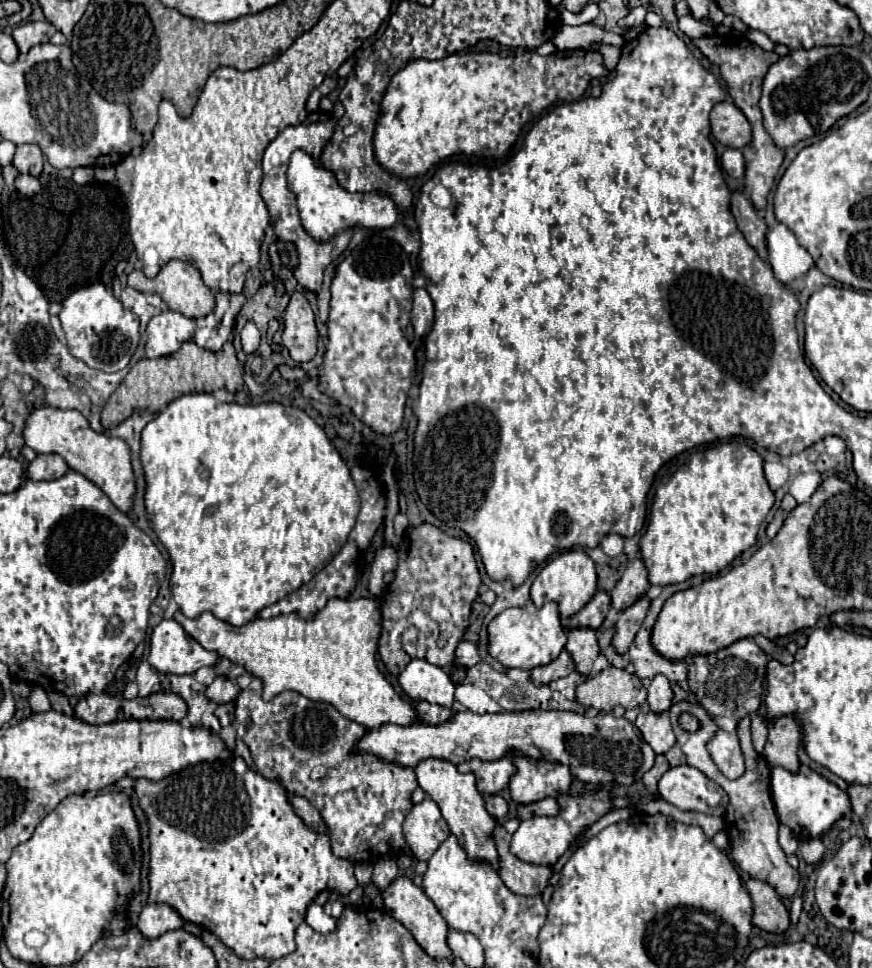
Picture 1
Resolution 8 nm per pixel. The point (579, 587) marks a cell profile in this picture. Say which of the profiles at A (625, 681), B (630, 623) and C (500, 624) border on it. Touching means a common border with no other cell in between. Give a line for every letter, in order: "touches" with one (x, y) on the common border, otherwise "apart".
A: apart
B: apart
C: touches (558, 607)

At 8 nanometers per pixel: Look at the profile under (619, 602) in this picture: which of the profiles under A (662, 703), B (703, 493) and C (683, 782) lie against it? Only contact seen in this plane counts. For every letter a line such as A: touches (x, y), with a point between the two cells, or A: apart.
A: apart
B: touches (646, 570)
C: apart

